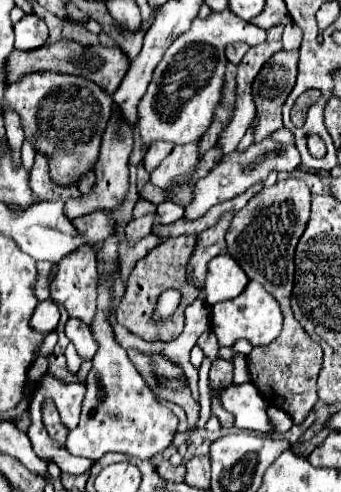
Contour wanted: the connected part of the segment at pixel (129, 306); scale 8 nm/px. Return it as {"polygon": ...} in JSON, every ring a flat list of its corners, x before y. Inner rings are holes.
{"polygon":[[183,234,177,238,169,238,165,244,155,246,145,258,141,258,129,274,127,296,123,298,123,304,117,308,117,322,127,326,129,332,137,334,143,340,159,340,159,342,175,340,183,330,183,310,201,294,201,288,187,280,187,264,195,246,197,246,197,234],[169,288,181,292,181,302,171,318,167,318,165,322,153,322,157,298]]}

